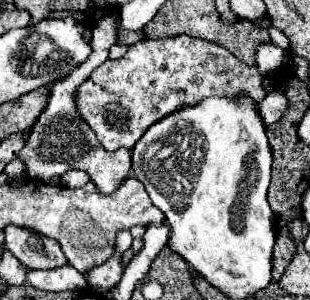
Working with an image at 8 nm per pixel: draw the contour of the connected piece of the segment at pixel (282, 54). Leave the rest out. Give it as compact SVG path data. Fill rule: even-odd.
M268 43L268 45L260 45L256 51L256 63L258 63L258 71L260 73L272 73L280 67L284 67L288 61L288 55L284 49Z

